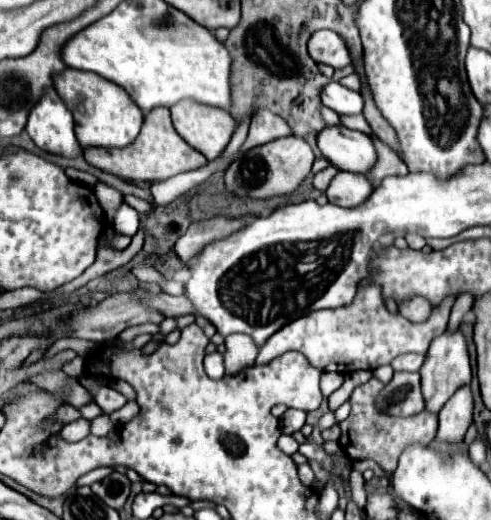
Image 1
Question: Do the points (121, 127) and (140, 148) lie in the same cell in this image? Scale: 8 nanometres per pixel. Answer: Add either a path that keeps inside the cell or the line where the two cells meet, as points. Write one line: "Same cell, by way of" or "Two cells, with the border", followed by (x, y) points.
Two cells, with the border (82, 148), (123, 148), (127, 145), (130, 145), (139, 136), (141, 127), (143, 126), (144, 114)

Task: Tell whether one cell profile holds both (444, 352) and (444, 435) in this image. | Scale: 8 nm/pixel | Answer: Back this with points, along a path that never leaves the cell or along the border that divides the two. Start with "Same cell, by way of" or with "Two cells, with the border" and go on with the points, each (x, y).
Two cells, with the border (438, 415), (441, 412), (441, 409), (445, 406), (445, 403), (447, 403), (447, 401), (449, 401), (449, 399), (460, 388), (470, 385)

